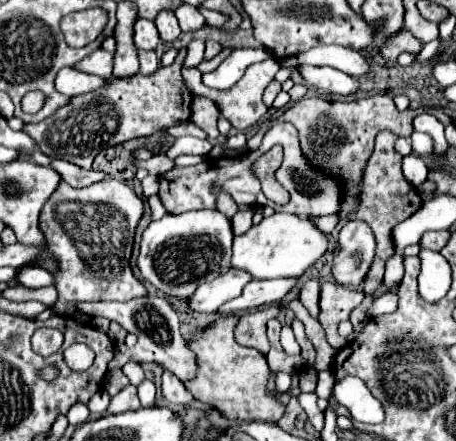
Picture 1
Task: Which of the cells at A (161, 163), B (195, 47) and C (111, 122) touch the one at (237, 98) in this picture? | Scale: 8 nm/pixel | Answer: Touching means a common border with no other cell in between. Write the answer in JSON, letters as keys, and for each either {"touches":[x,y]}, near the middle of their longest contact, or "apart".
{"A":"apart","B":{"touches":[190,67]},"C":{"touches":[184,82]}}

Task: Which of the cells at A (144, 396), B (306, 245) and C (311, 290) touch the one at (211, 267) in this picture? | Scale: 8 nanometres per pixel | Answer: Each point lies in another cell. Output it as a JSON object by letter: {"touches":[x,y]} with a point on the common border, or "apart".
{"A":"apart","B":{"touches":[231,252]},"C":"apart"}

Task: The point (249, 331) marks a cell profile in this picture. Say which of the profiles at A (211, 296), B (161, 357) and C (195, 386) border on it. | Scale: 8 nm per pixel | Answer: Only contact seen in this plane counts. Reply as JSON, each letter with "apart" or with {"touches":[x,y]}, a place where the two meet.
{"A":"apart","B":"apart","C":{"touches":[243,344]}}

